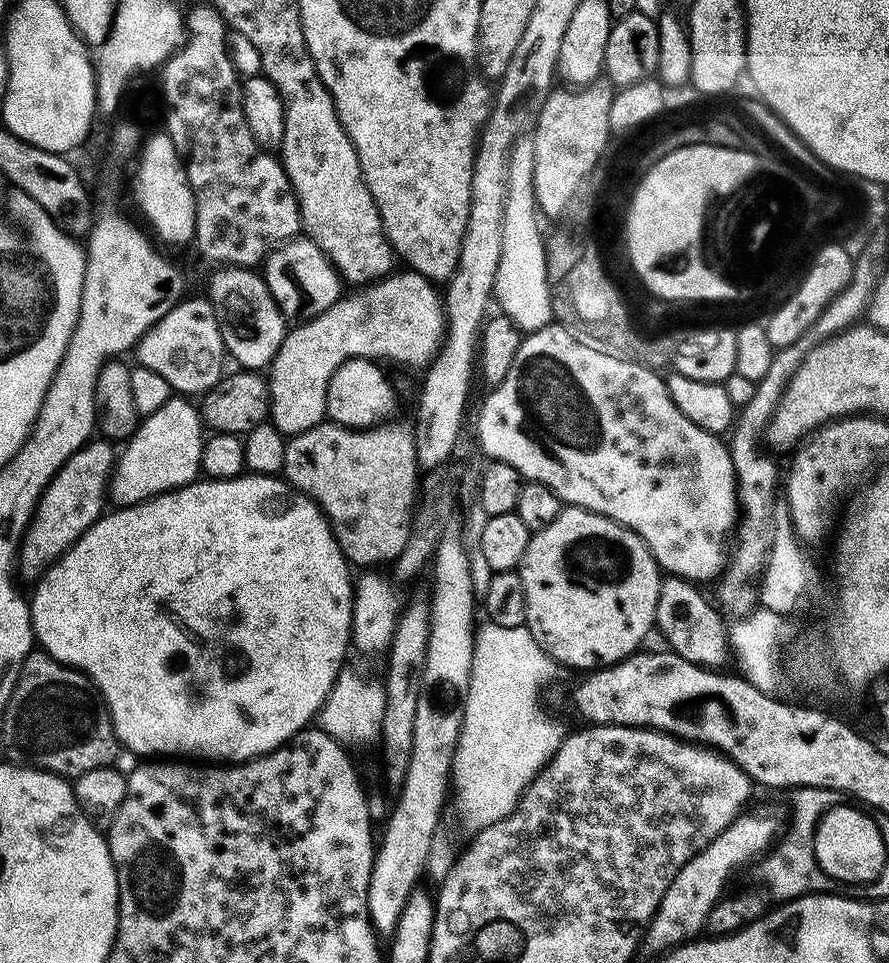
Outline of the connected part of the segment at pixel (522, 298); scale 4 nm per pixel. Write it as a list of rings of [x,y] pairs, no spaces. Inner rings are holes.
[[[521,135],[512,146],[507,158],[507,192],[503,206],[502,246],[499,251],[498,268],[495,270],[493,297],[503,315],[509,316],[523,333],[536,332],[551,323],[554,318],[552,288],[547,280],[545,262],[545,237],[538,226],[538,209],[533,188],[533,142],[529,135]]]

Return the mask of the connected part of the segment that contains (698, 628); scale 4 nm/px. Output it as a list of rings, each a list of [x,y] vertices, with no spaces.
[[[679,578],[661,579],[656,594],[655,631],[664,635],[664,640],[671,651],[682,658],[700,665],[702,668],[720,670],[730,660],[726,624],[720,621],[720,614],[715,603],[708,604],[701,589],[690,580]]]

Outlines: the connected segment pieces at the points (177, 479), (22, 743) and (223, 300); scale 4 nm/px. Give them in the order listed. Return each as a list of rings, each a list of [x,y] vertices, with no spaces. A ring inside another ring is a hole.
[[[174,396],[149,416],[141,419],[136,433],[129,436],[122,451],[116,456],[116,467],[112,469],[110,481],[110,500],[113,505],[128,508],[132,504],[140,504],[151,500],[163,492],[172,491],[182,485],[193,483],[200,472],[201,450],[204,441],[204,426],[199,409],[189,403],[189,399]]]
[[[33,650],[22,662],[22,670],[14,682],[14,690],[8,699],[4,720],[4,752],[9,761],[52,772],[56,776],[75,778],[86,774],[86,770],[98,770],[117,763],[116,755],[122,745],[116,739],[116,731],[108,713],[108,707],[96,690],[95,684],[69,664],[63,664],[43,650]]]
[[[220,266],[215,269],[212,281],[208,284],[206,296],[211,301],[218,326],[221,328],[222,342],[225,353],[237,360],[239,367],[244,370],[264,370],[272,363],[274,354],[280,352],[286,331],[286,317],[274,302],[270,290],[266,286],[259,271],[235,266]]]

